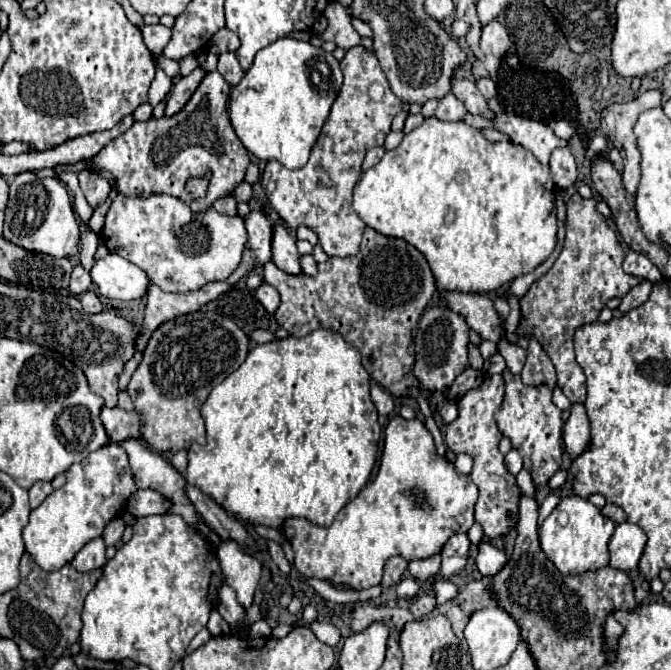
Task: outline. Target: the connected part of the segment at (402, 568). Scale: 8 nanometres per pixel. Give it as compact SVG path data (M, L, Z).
M392 557L386 567L384 567L384 577L382 577L382 587L388 589L390 585L396 585L400 583L400 579L404 577L406 573L406 567L408 567L408 561L402 559L402 557Z

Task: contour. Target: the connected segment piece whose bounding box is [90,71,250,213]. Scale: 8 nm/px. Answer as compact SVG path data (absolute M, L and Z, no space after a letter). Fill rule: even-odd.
M212 71L200 87L194 91L190 101L172 117L150 117L148 121L136 121L126 133L112 139L100 153L90 161L90 171L108 171L116 179L116 189L126 197L148 197L156 193L172 195L184 201L192 213L202 213L212 207L220 197L232 195L232 191L244 181L250 155L242 141L236 137L228 117L228 93L230 85L226 79ZM210 173L210 185L204 199L192 199L184 189L190 177L204 177Z

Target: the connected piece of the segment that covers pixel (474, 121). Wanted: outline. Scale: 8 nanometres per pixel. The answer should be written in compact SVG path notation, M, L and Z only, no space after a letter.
M501 112L495 114L492 119L485 119L480 115L468 113L464 117L464 121L470 127L476 127L476 129L498 129L498 131L510 135L514 139L514 143L532 151L534 157L542 165L548 165L550 151L554 151L556 147L566 145L566 141L558 139L552 133L552 129L546 127L544 123L538 123L534 119L524 119L524 117L518 115L507 115L507 113Z

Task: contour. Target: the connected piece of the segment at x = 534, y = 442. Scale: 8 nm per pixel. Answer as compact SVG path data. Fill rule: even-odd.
M508 369L504 377L504 401L496 413L498 429L512 441L512 447L522 455L524 469L532 475L536 487L548 483L562 463L562 411L552 403L552 391L546 385L528 387L520 381L520 375L512 375Z

